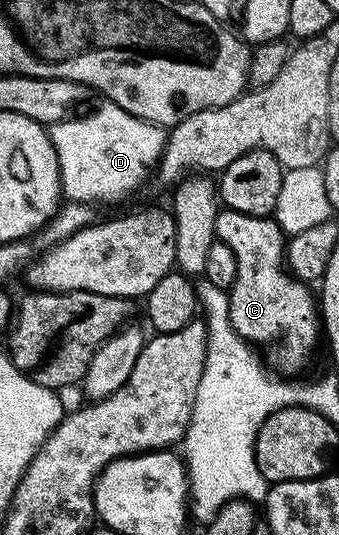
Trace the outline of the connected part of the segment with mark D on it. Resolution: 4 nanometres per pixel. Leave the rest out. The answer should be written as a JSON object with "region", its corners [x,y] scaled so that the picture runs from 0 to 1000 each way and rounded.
{"region":[[[310,191],[301,196],[301,202],[280,204],[265,217],[239,213],[142,241],[174,303],[189,372],[221,381],[289,385],[286,381],[345,381],[354,374],[375,372],[437,329],[445,329],[475,297],[475,286],[487,280],[490,241],[375,213],[375,206],[363,206],[345,194]]]}

